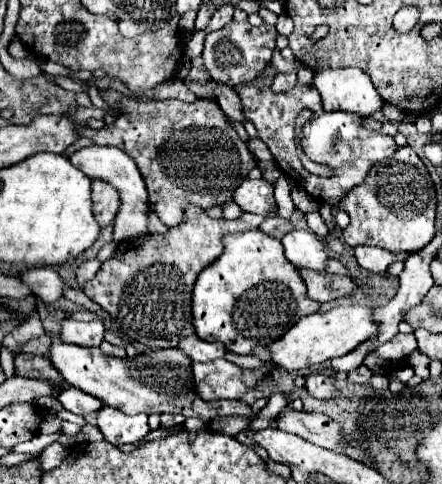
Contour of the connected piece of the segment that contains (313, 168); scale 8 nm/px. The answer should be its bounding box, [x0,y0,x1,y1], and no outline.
[299,152,332,177]

